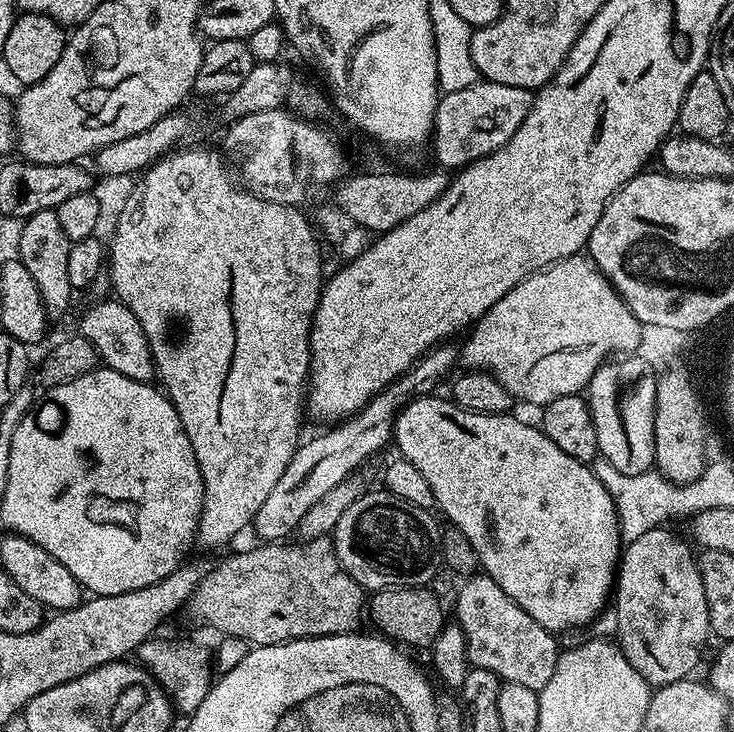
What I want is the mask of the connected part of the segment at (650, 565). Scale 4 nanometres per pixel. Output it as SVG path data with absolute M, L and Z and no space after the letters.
M661 526L646 530L642 538L634 538L626 545L614 585L618 620L615 639L630 666L646 678L649 686L689 679L710 637L708 603L697 553L692 553L693 545L687 539L675 536L670 529Z

